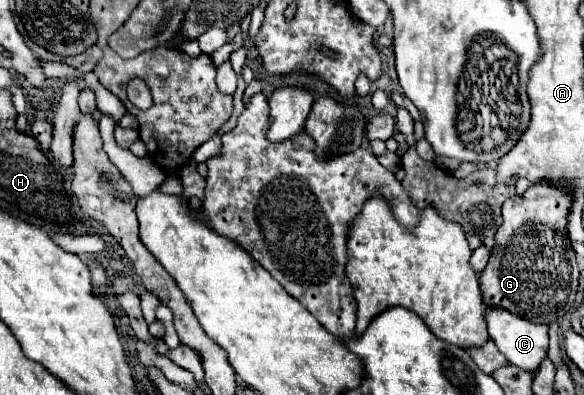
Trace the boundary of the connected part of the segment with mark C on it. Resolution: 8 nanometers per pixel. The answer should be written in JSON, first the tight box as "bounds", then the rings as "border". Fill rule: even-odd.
{"bounds":[485,305,549,371],"border":[[[491,305],[485,307],[485,321],[489,327],[489,337],[495,341],[495,345],[507,357],[509,363],[513,363],[525,371],[539,369],[539,363],[543,361],[543,357],[547,355],[547,349],[549,349],[549,337],[547,337],[545,325],[535,325],[527,319],[513,315],[511,311],[505,311],[503,307],[491,307]]]}

